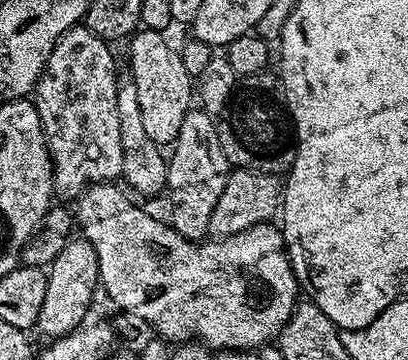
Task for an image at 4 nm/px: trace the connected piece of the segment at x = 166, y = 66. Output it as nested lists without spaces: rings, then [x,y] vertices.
[[[139,28],[129,38],[129,76],[136,83],[136,99],[140,99],[140,116],[148,139],[163,147],[173,146],[184,124],[184,115],[192,107],[192,78],[184,71],[180,55],[175,46],[170,46],[161,32]]]

